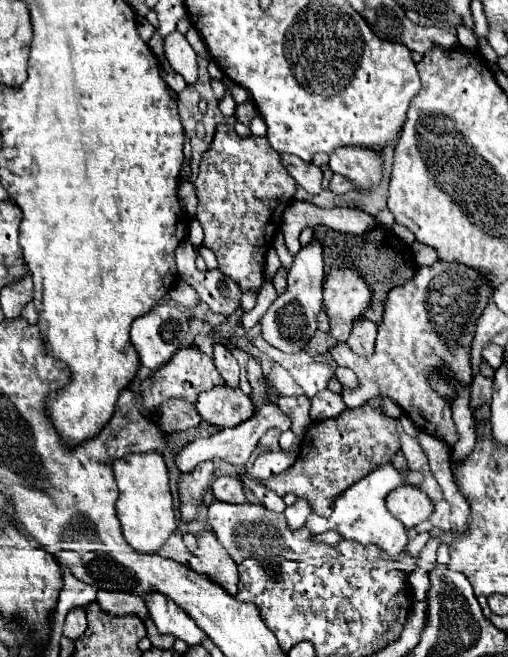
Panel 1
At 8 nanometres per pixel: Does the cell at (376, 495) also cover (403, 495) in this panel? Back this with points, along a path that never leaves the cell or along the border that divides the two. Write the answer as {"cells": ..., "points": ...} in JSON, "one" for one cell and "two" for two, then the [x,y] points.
{"cells":"two","points":[[406,484],[394,488],[394,491],[388,494],[386,506],[388,512],[394,518],[397,518],[399,523],[402,523],[408,530]]}

